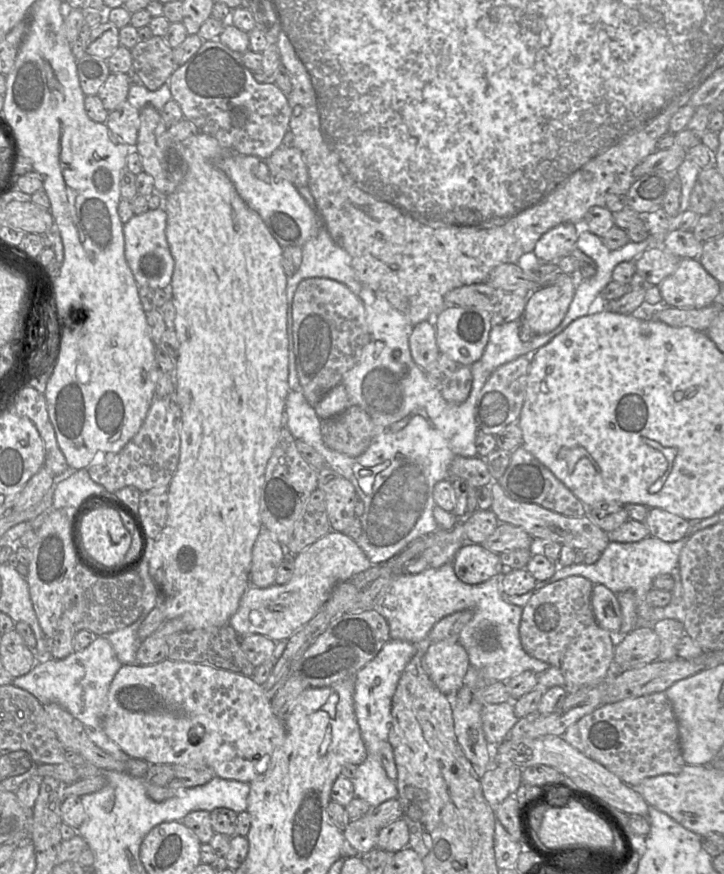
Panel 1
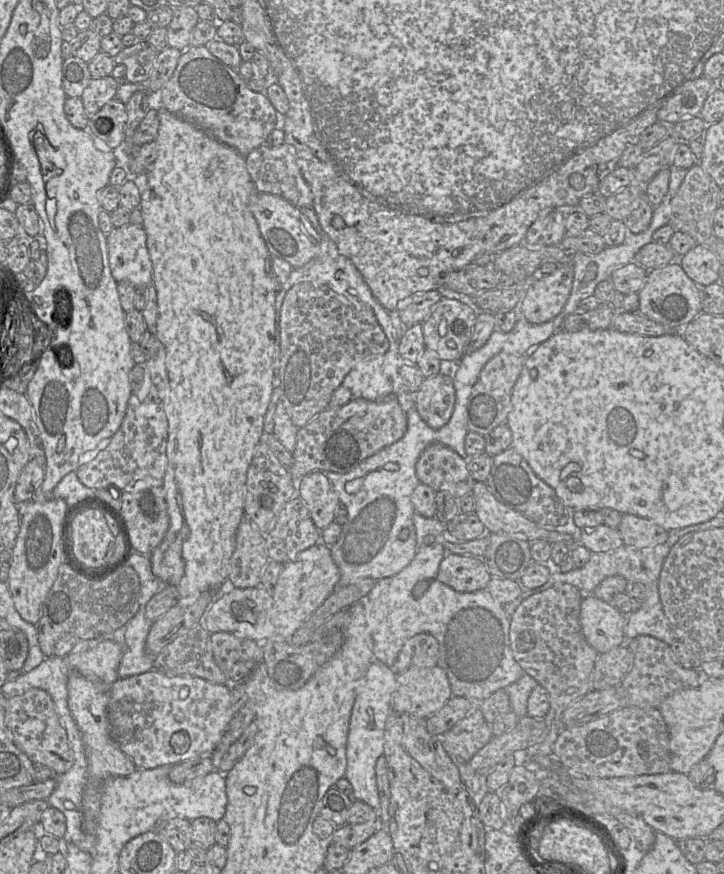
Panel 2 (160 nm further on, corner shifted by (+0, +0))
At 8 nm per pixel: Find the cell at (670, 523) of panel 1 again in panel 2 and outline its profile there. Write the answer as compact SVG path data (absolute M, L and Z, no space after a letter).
M622 515L617 528L624 545L636 549L650 548L664 543L668 539L668 531L655 522L637 515Z

